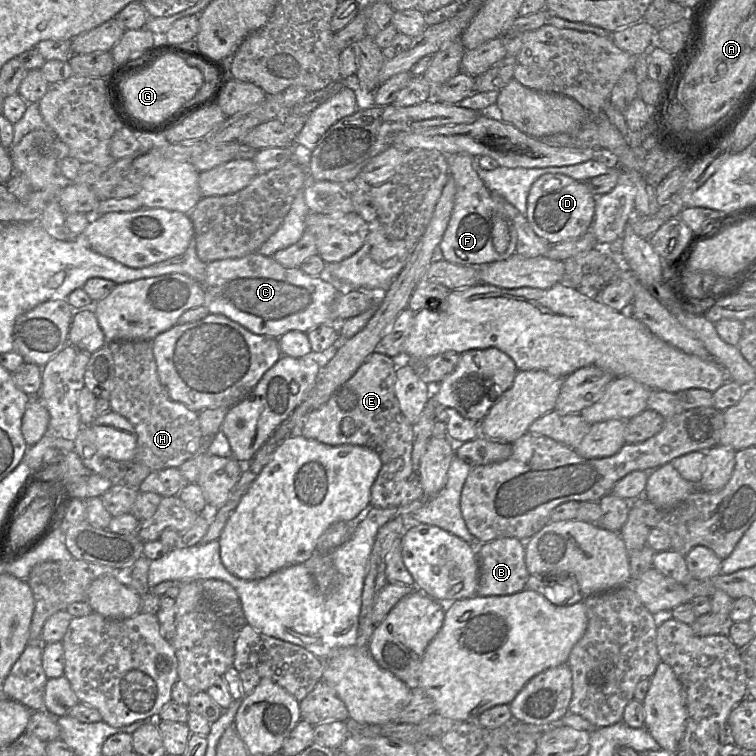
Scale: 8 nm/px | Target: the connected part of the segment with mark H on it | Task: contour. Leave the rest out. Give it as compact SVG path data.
M109 341L114 359L114 379L110 392L110 409L125 417L137 433L133 463L158 471L178 468L202 450L202 431L199 415L182 403L172 401L159 381L152 341Z

